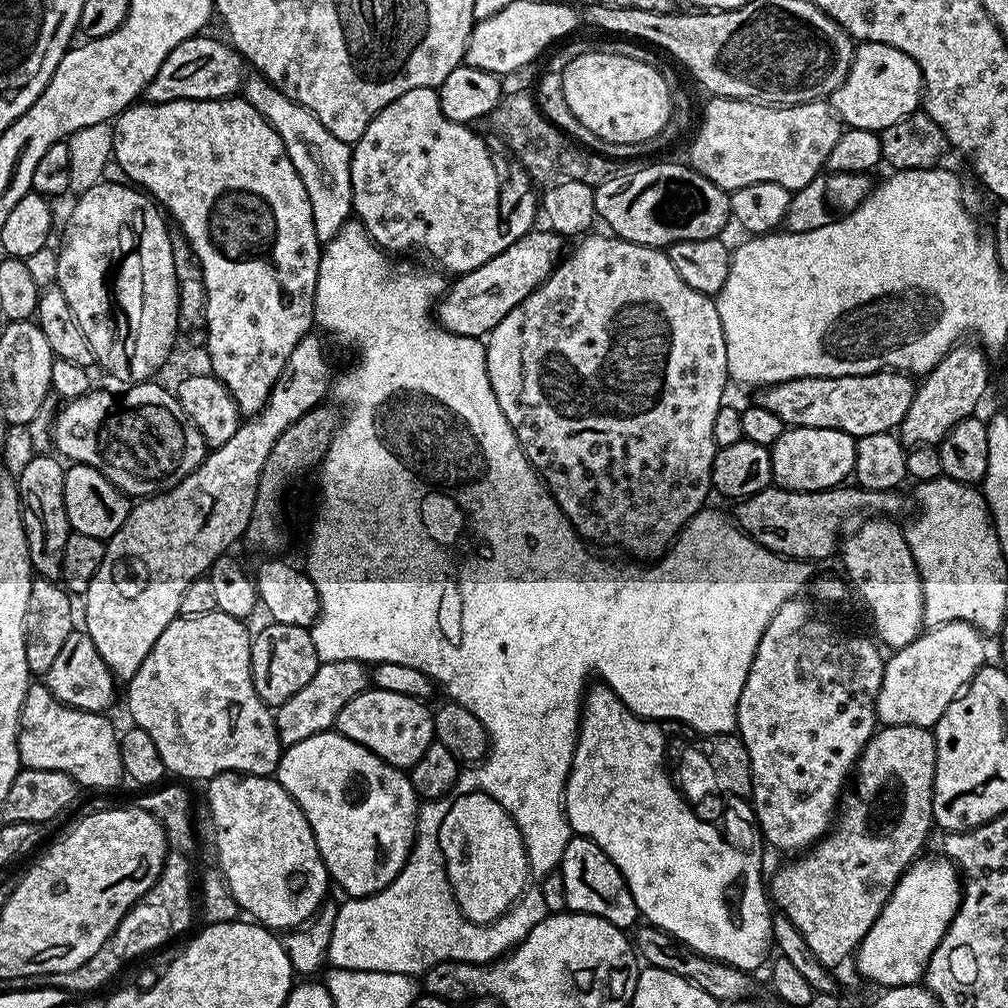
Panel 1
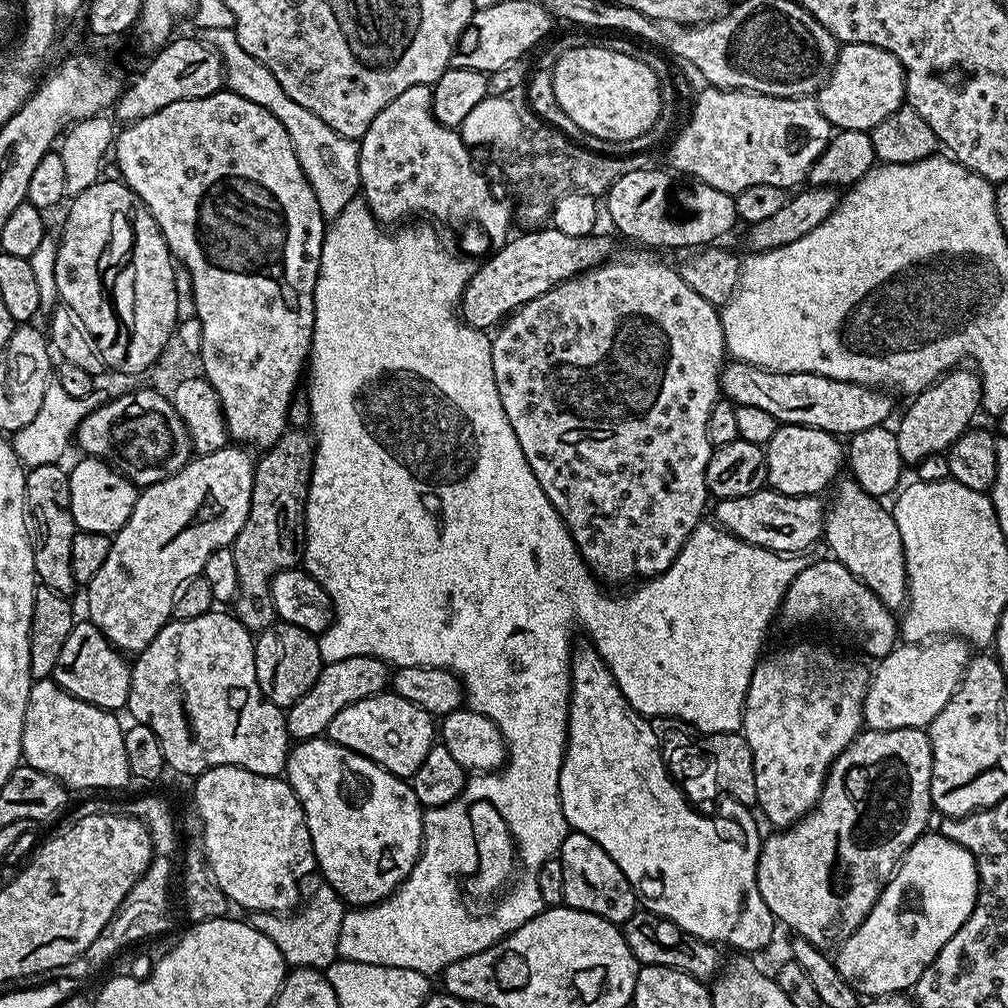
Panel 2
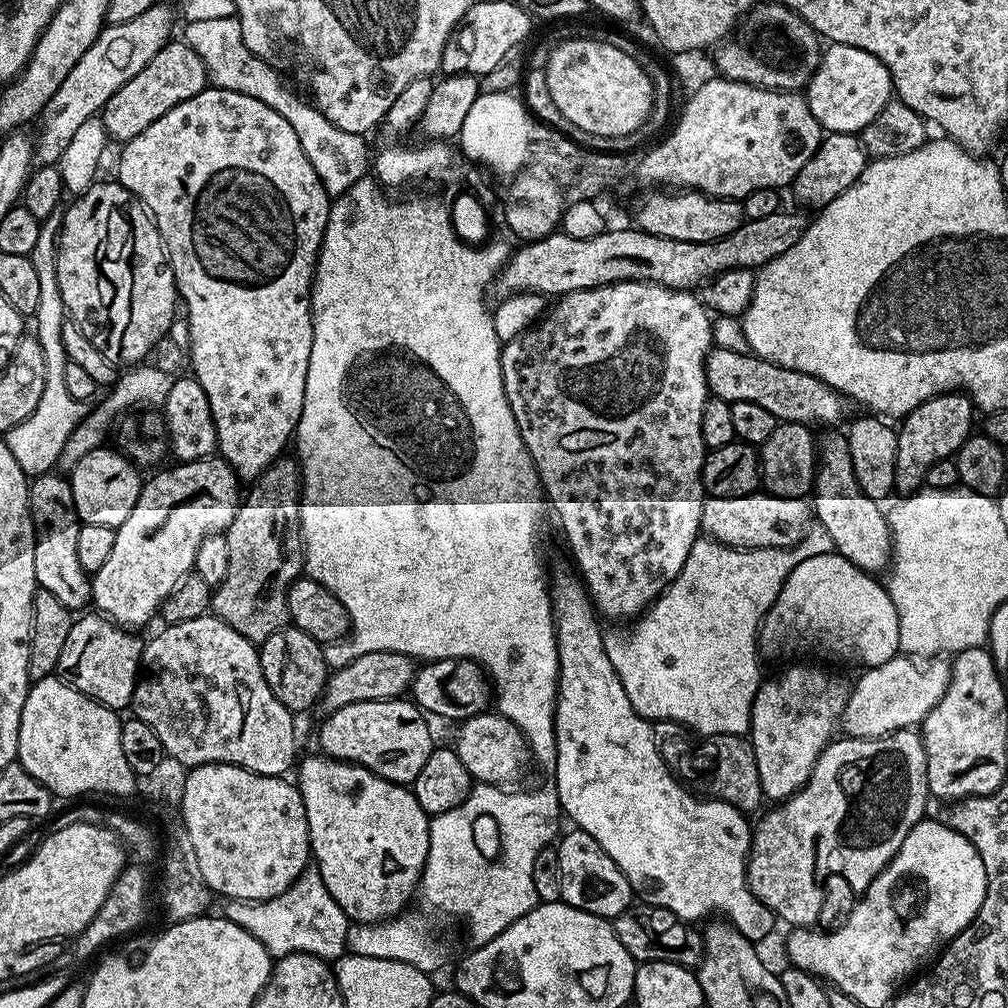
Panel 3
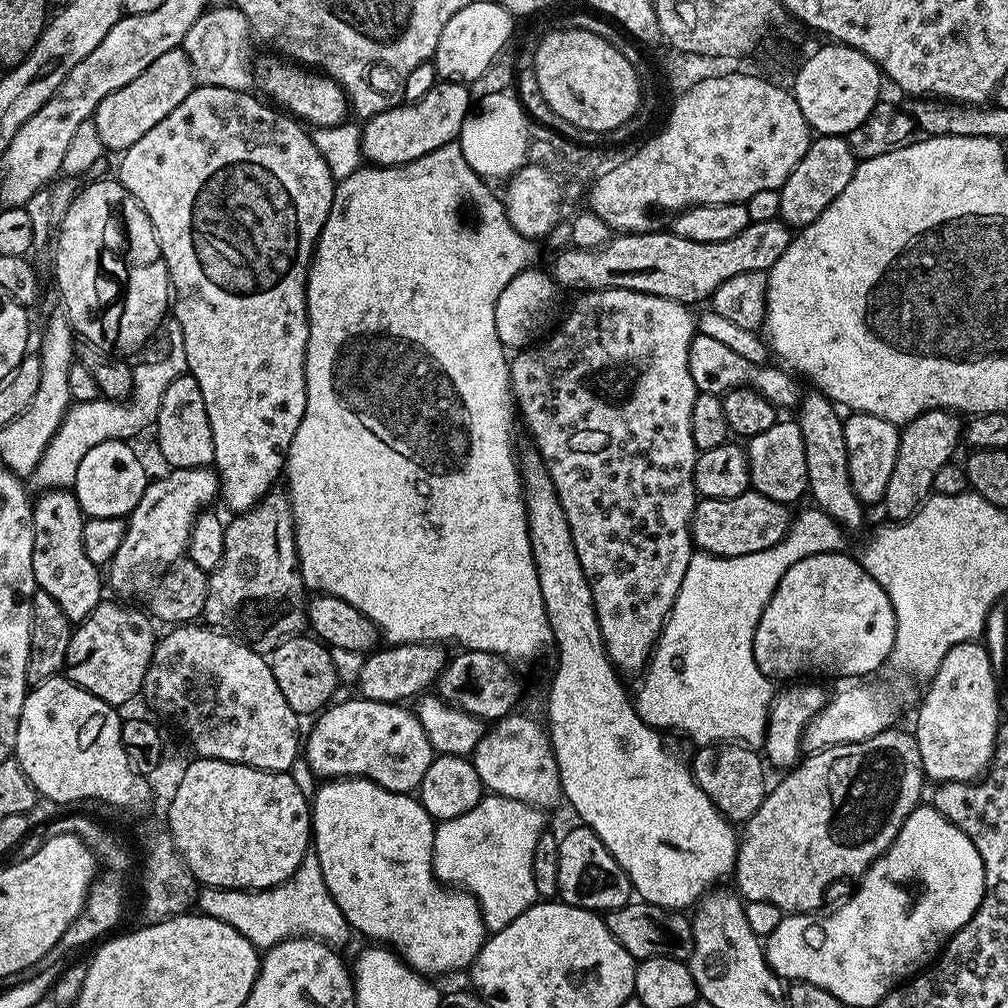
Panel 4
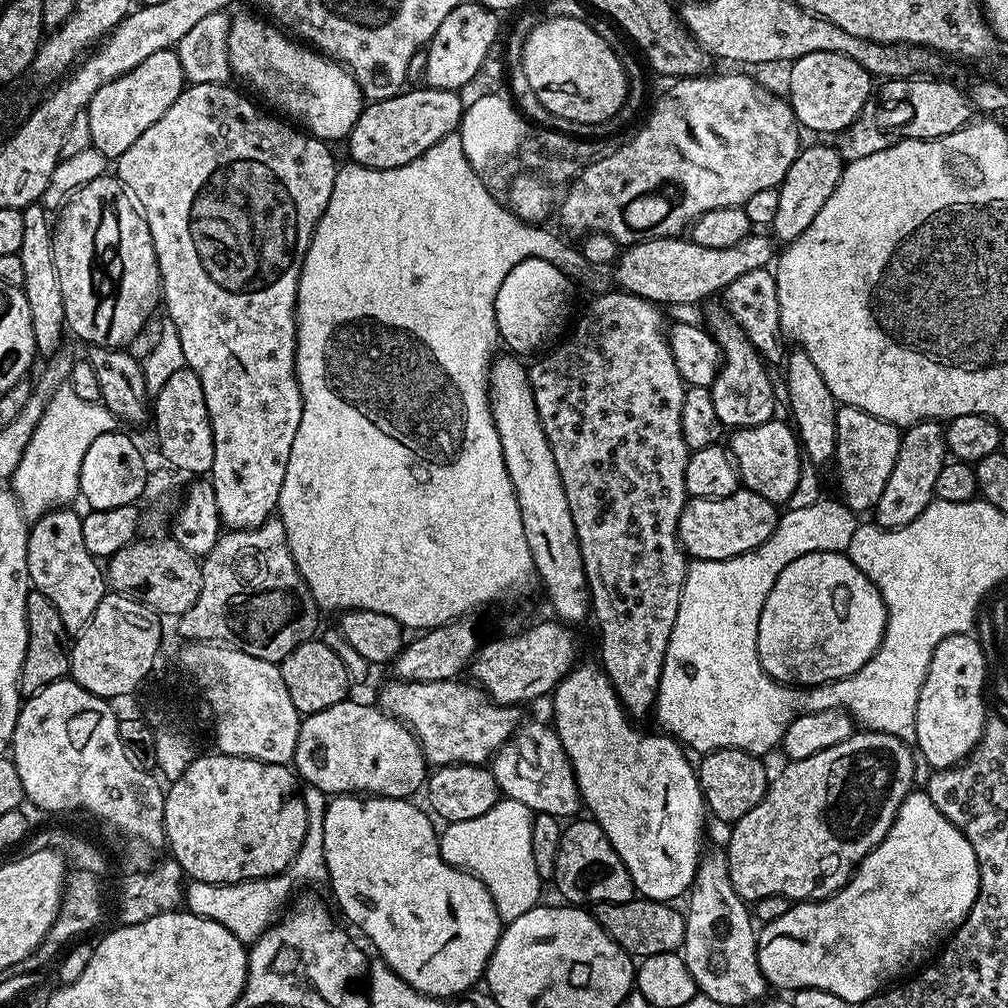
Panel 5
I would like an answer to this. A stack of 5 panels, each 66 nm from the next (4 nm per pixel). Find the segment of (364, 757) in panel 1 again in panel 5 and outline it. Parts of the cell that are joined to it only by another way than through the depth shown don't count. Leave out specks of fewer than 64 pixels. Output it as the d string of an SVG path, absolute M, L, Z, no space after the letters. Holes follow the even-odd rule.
M345 794L331 797L327 802L329 803L328 809L325 810L324 817L322 817L324 825L324 857L326 858L326 870L328 871L327 883L329 885L332 884L332 896L336 899L337 905L335 904L335 907L338 912L338 907L340 907L341 913L339 912L339 915L341 917L344 915L349 920L347 923L353 929L355 929L354 927L360 928L361 934L380 951L377 952L379 959L388 964L390 970L394 970L394 974L398 974L398 978L402 978L404 982L414 986L414 990L418 990L423 996L449 998L448 996L456 996L459 992L466 991L465 993L467 993L469 990L475 989L478 981L483 977L484 971L488 969L488 963L494 954L494 946L500 941L502 921L488 887L479 878L473 876L472 873L464 871L463 868L455 868L453 864L448 864L442 858L438 828L432 825L433 817L423 807L420 809L418 805L412 804L416 802L411 799L395 800L385 796Z

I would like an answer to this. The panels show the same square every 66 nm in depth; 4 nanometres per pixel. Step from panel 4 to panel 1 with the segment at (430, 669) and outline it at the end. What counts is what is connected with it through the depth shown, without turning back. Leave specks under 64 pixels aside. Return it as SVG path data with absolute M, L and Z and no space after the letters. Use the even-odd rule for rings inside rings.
M359 660L346 662L322 662L314 670L314 678L298 690L298 694L286 698L286 702L275 705L276 729L281 745L297 744L319 732L327 732L333 727L346 702L358 698L358 694L370 687L370 672Z

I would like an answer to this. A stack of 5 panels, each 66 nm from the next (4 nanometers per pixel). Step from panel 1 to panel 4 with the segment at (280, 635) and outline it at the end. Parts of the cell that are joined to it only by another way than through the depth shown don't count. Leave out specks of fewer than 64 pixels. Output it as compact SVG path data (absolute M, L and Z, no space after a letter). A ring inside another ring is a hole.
M293 634L281 640L280 645L272 649L270 663L274 682L278 682L282 698L290 702L290 710L294 710L297 717L311 717L329 707L333 699L331 696L336 692L336 664L331 655L333 656L333 653L328 645L311 634Z

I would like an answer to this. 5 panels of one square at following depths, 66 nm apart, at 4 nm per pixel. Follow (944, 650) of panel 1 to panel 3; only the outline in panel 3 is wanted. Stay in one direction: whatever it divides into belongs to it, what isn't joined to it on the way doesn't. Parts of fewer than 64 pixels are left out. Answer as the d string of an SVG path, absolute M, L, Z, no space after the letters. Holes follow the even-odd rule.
M897 654L882 666L861 671L860 681L848 693L842 728L849 737L878 738L891 732L903 732L923 725L926 714L938 706L952 677L952 666L944 658L921 662L907 654Z

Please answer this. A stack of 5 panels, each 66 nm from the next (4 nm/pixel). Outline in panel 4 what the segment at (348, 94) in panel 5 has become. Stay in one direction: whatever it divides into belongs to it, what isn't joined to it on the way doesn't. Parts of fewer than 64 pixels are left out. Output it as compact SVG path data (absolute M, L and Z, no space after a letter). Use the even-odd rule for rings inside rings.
M276 54L267 55L255 61L254 84L257 89L260 87L265 92L265 97L272 96L273 105L279 106L285 113L293 114L313 129L345 123L347 116L344 115L349 115L350 109L348 97L339 84L319 71L309 70Z

